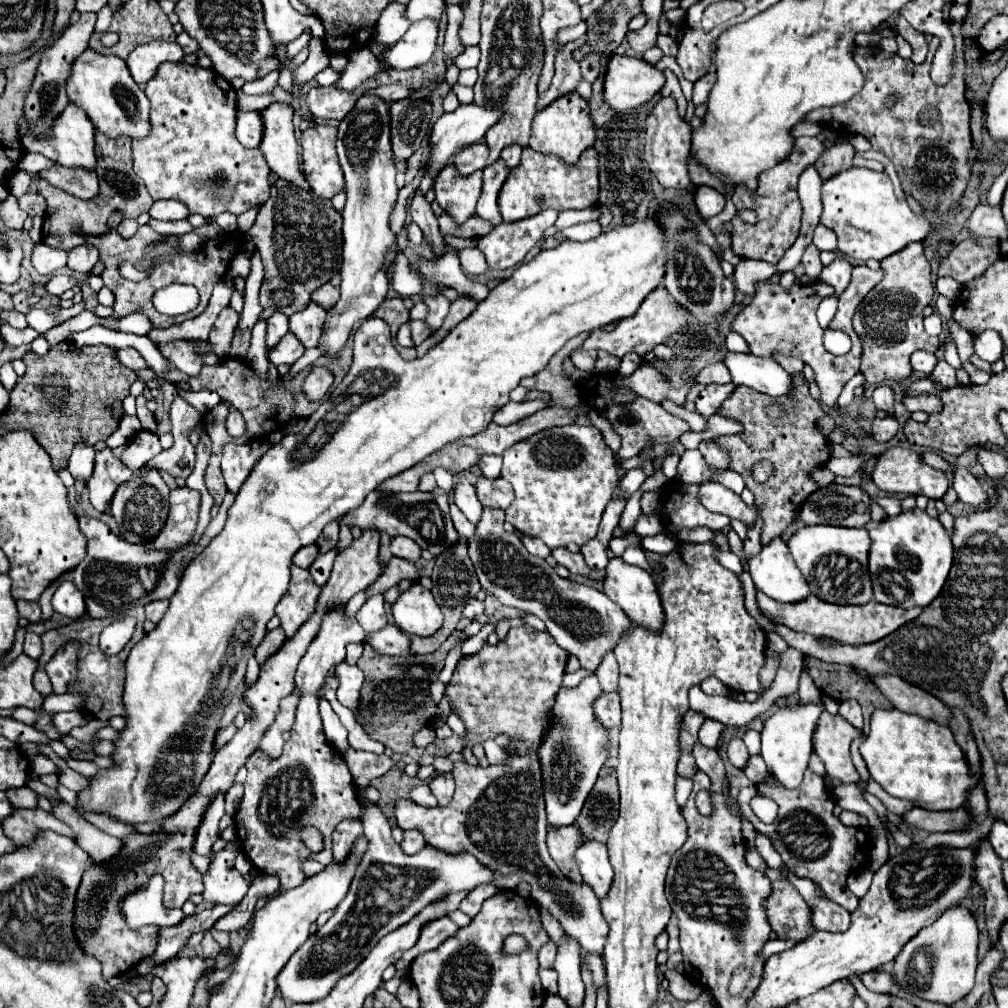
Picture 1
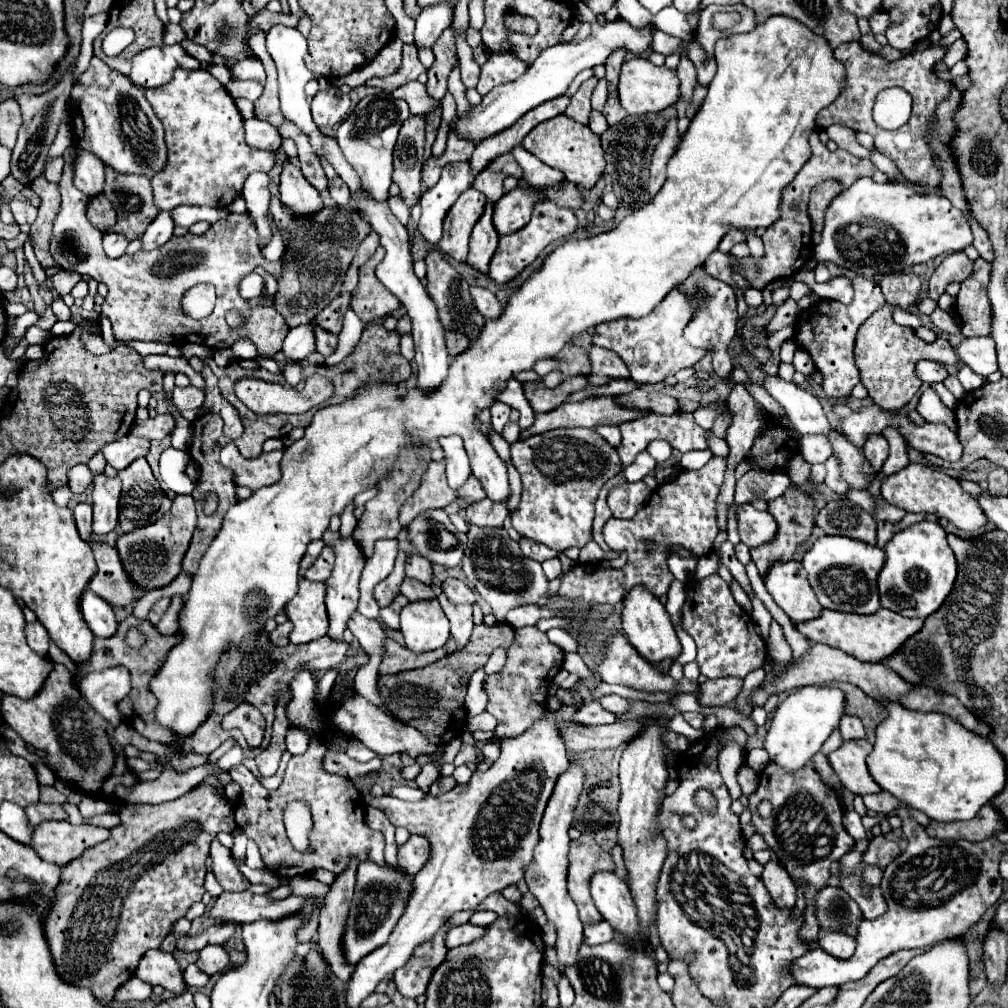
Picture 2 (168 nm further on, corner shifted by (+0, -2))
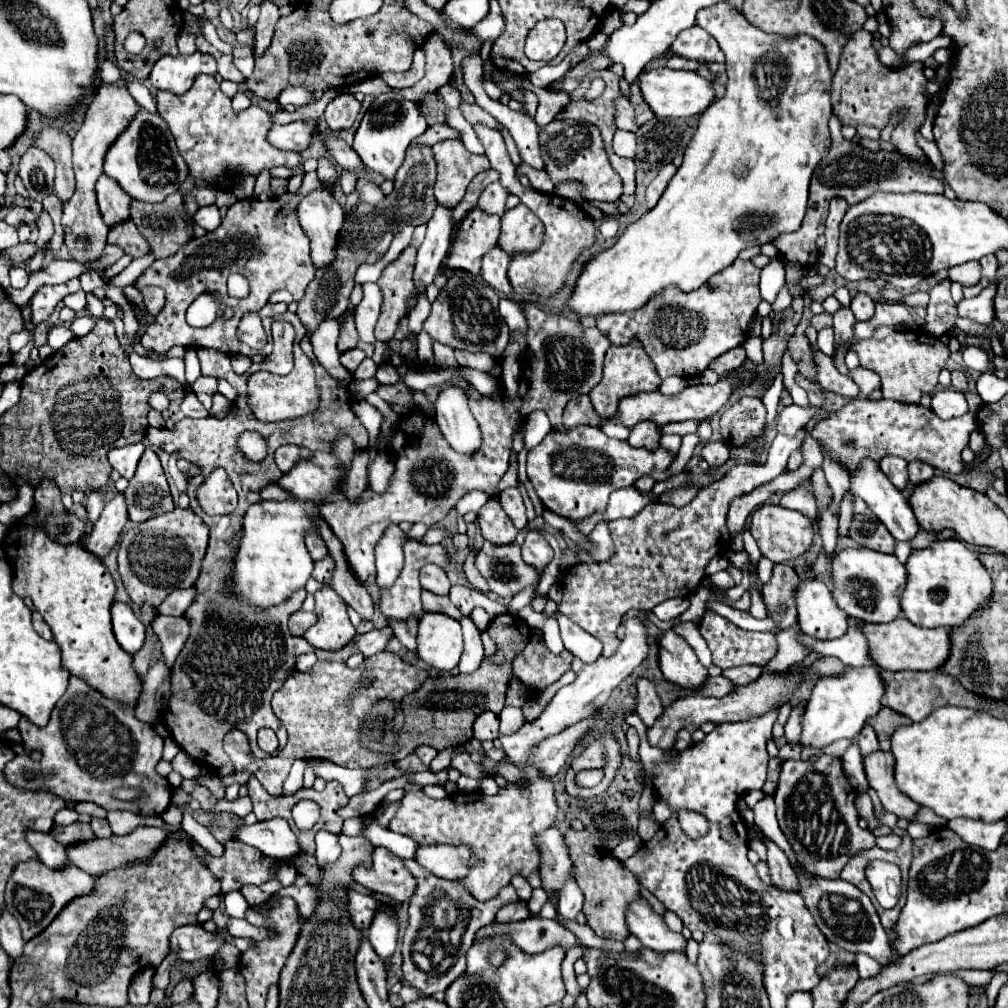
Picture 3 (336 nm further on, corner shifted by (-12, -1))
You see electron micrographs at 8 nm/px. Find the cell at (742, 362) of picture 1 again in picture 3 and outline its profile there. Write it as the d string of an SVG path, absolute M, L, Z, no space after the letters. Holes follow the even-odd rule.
M864 459L858 471L850 475L850 489L872 509L872 513L886 525L886 529L892 533L896 541L910 541L920 531L908 499L904 499L904 495L896 491L896 487L892 487L890 479L880 471L878 463L872 463L872 459Z

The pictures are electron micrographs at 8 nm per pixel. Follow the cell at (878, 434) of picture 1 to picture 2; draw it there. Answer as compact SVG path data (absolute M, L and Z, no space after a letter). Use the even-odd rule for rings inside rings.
M870 434L864 444L864 456L874 466L874 470L880 470L882 462L888 458L888 442L882 434Z

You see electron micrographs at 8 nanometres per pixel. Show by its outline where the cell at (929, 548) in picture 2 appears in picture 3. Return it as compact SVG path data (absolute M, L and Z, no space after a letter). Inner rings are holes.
M956 539L934 541L922 551L914 551L906 563L908 583L902 595L902 613L920 627L962 627L972 615L992 601L992 579L980 559Z

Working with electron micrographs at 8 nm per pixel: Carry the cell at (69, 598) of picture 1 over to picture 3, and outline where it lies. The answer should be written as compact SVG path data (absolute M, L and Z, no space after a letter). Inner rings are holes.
M114 601L112 605L112 625L116 641L124 651L130 655L138 653L146 639L146 627L140 623L140 619L134 615L132 607L120 601Z

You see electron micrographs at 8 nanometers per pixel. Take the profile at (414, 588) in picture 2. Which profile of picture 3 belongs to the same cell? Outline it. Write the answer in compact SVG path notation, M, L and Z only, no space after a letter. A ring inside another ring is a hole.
M422 591L422 607L424 611L430 611L430 613L444 613L456 621L462 619L462 613L460 609L448 599L448 597L440 597L440 595L432 595L428 591Z

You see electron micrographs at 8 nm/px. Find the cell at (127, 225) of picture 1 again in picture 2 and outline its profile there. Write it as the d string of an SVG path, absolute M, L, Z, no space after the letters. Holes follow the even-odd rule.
M104 234L104 250L110 258L118 258L126 252L130 240L122 234Z

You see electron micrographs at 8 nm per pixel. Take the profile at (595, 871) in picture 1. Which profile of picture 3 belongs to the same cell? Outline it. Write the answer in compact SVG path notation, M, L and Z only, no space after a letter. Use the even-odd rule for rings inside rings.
M638 899L628 909L628 929L640 939L640 943L658 953L686 953L686 939L682 933L674 933L666 927L664 919L648 905L646 899Z

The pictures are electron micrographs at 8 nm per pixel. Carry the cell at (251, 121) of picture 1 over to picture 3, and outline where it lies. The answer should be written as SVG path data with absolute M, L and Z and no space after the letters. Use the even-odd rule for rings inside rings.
M318 119L294 121L290 125L274 125L268 133L268 139L278 149L304 151L310 147L314 133L318 133Z

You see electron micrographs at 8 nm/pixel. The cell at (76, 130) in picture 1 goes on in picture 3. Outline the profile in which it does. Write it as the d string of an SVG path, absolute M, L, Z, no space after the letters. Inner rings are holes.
M102 175L96 183L96 193L98 193L98 207L102 219L108 227L120 225L130 219L132 197L124 195L124 191L120 191L120 185L114 179Z

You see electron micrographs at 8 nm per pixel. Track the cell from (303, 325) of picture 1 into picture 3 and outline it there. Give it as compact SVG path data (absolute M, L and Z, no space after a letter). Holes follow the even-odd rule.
M354 349L354 351L348 351L348 353L344 353L344 355L340 355L340 363L348 369L348 371L356 371L358 369L358 365L364 361L364 357L366 357L366 353L362 351L362 349Z

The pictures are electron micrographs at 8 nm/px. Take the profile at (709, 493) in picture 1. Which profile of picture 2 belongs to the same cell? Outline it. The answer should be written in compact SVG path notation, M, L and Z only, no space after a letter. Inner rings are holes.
M740 504L736 508L736 516L738 516L740 540L748 548L760 546L766 540L772 540L772 536L776 534L776 520L768 512L760 512L750 504Z

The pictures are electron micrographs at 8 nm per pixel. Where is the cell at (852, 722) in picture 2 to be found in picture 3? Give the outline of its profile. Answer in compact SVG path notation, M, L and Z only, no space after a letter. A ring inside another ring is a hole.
M866 725L862 729L862 733L856 737L856 743L860 745L864 757L870 755L870 753L874 753L874 751L878 751L878 739L876 739L876 733L874 733L874 729L870 725Z

